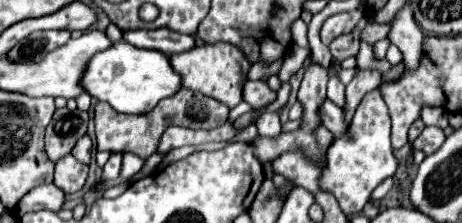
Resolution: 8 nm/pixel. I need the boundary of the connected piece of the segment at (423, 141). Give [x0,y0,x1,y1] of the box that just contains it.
[412,127,444,155]

